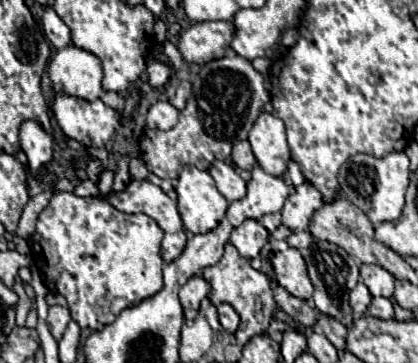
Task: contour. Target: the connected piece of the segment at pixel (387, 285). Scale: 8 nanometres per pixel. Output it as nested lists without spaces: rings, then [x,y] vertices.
[[[363,264],[361,266],[361,278],[363,278],[365,286],[369,288],[369,292],[373,296],[393,298],[395,278],[387,270],[383,270],[383,268],[375,266],[375,264]]]

